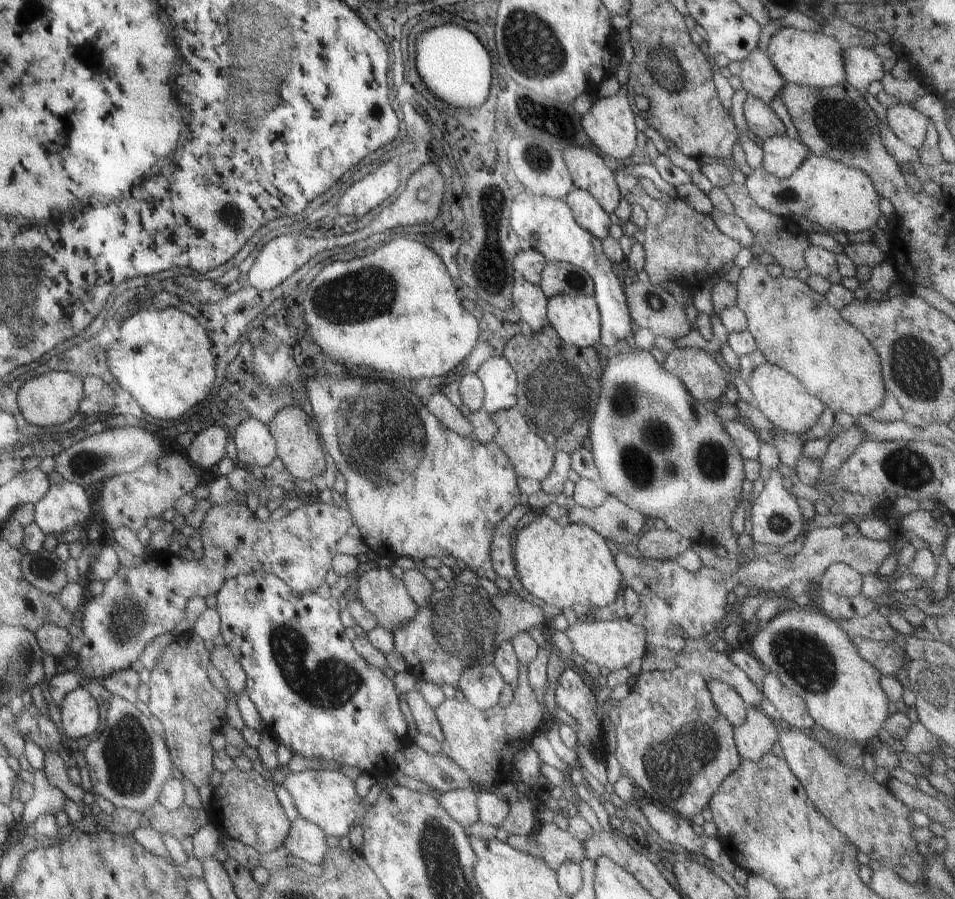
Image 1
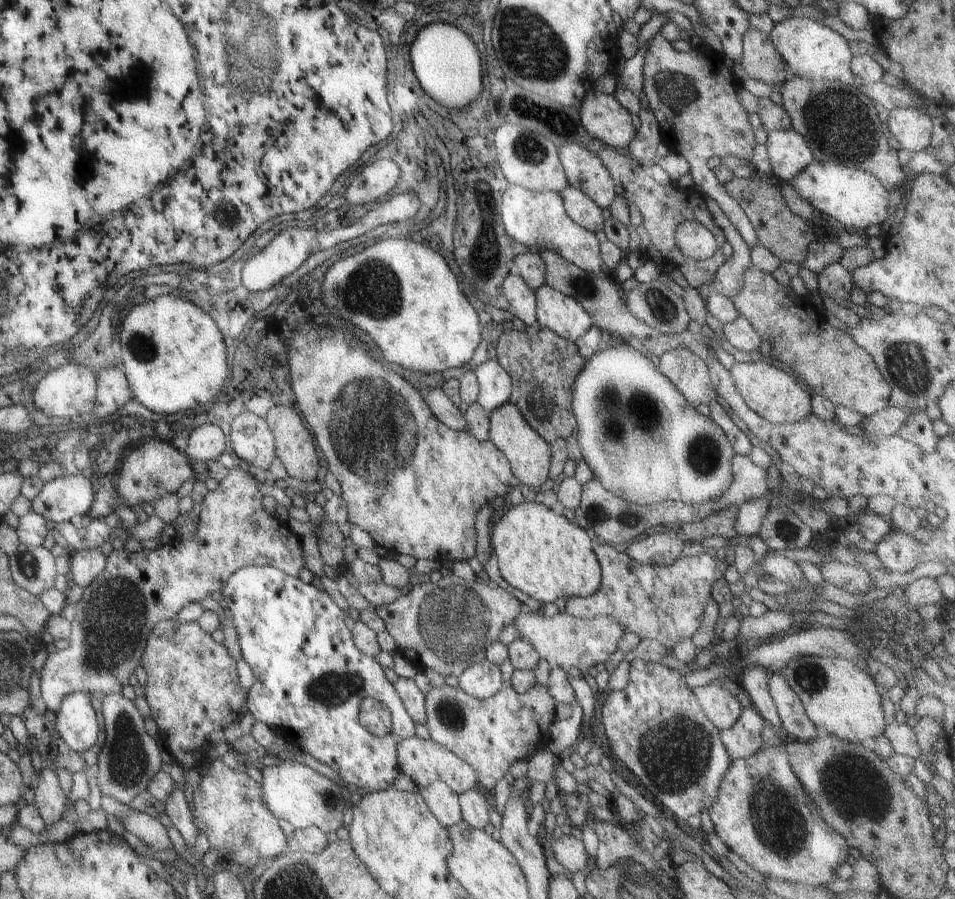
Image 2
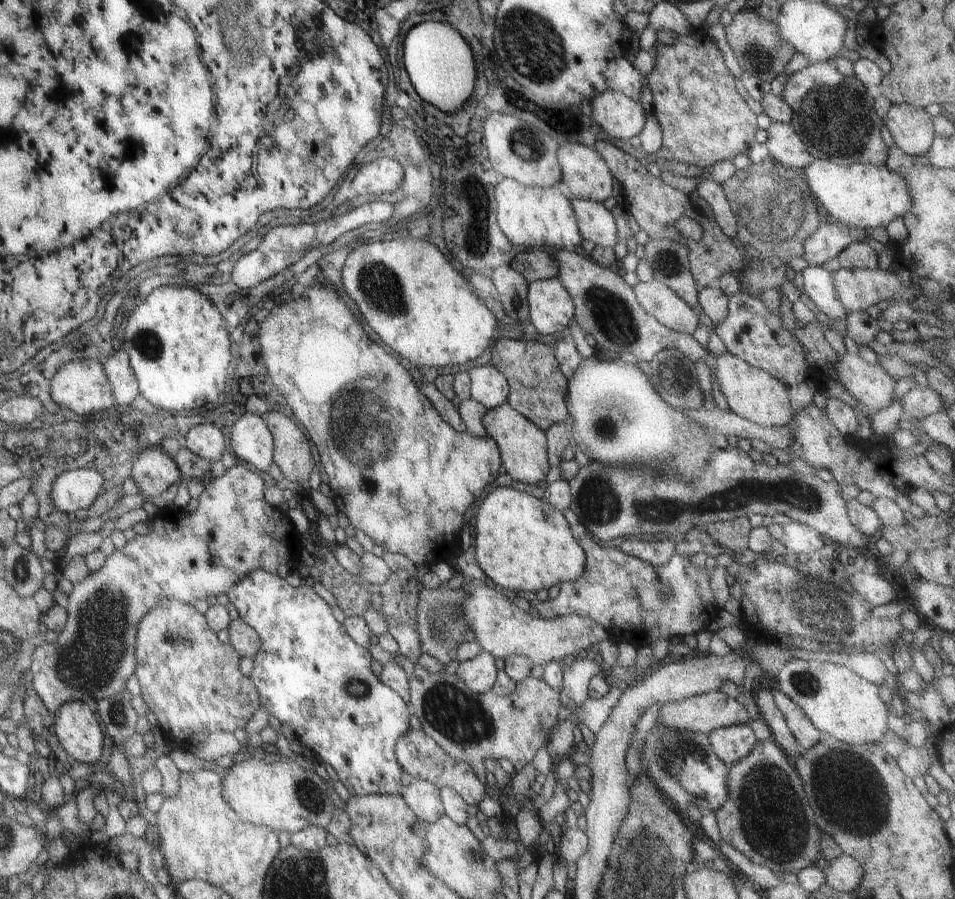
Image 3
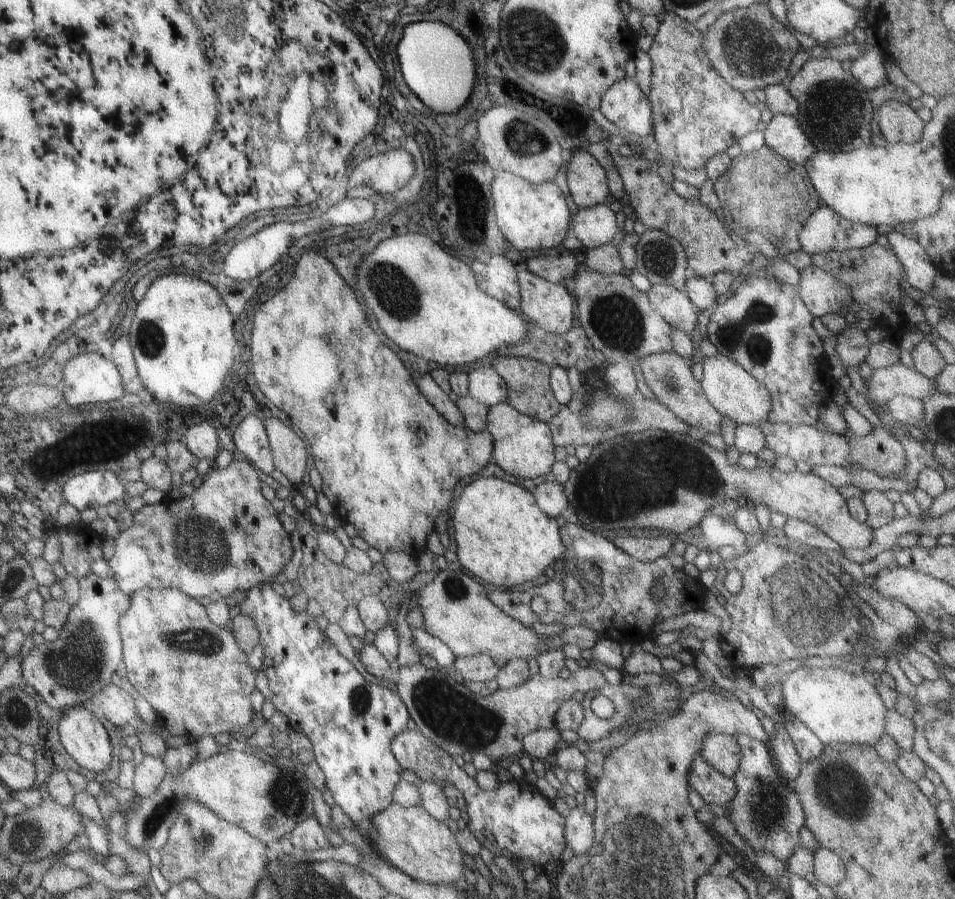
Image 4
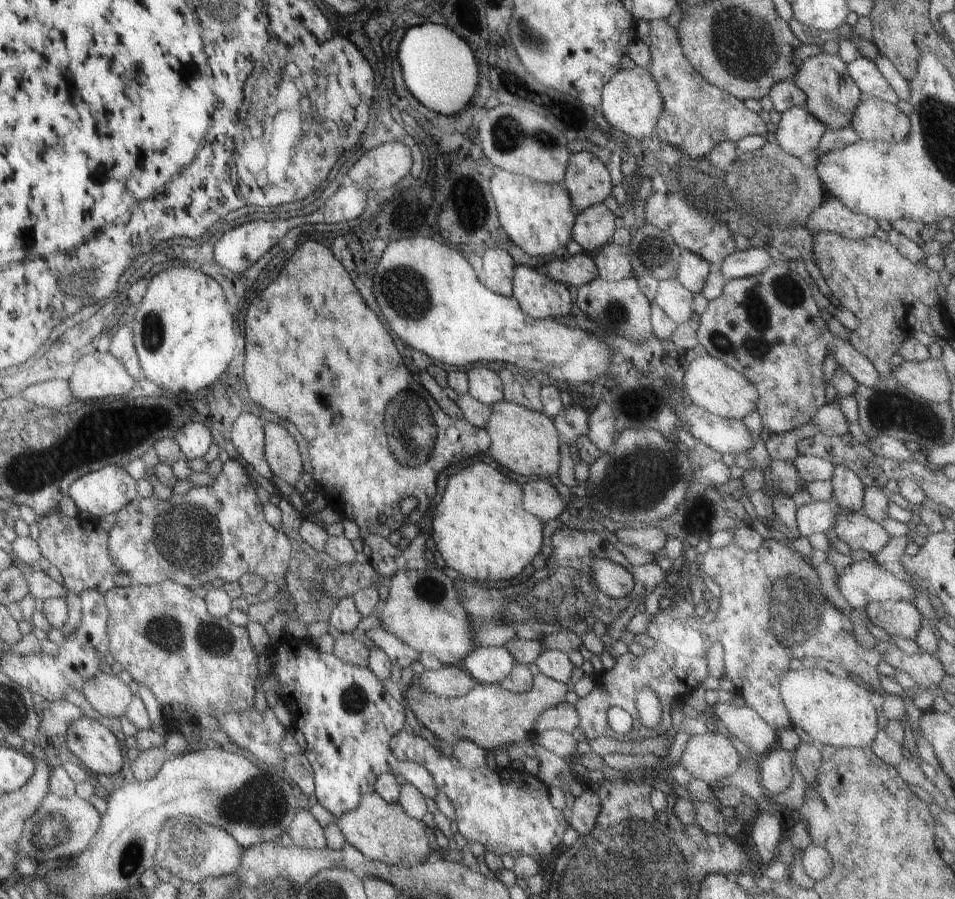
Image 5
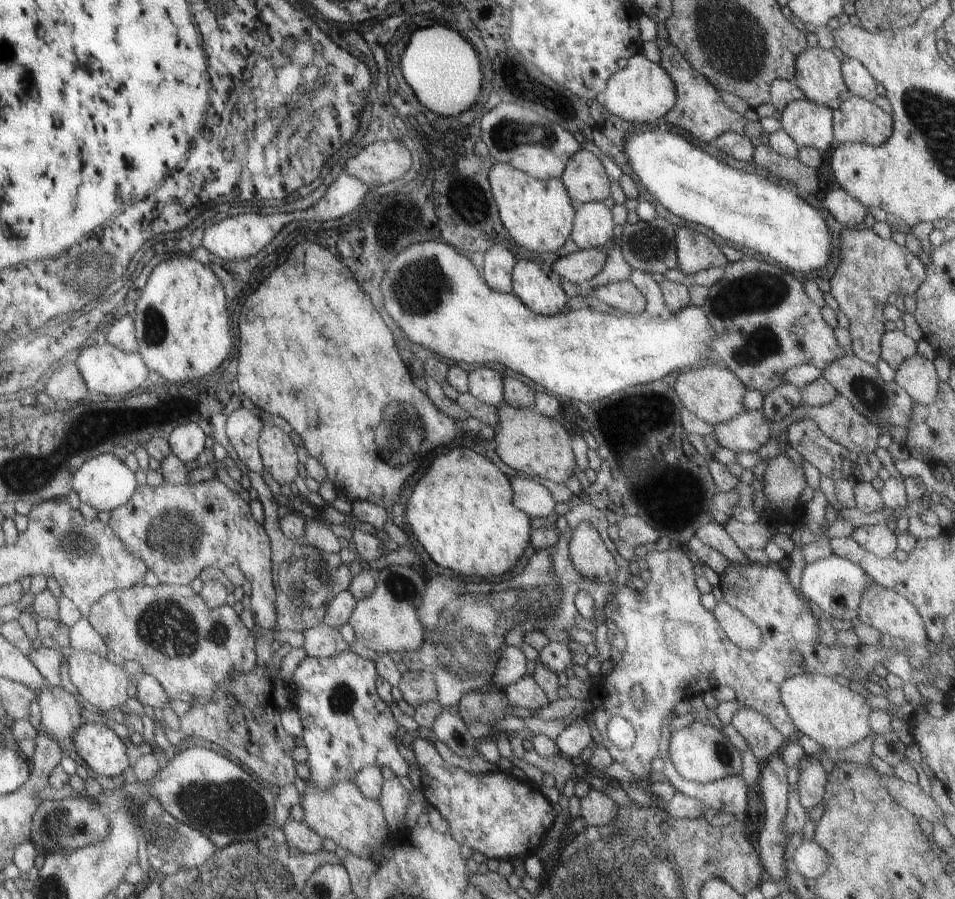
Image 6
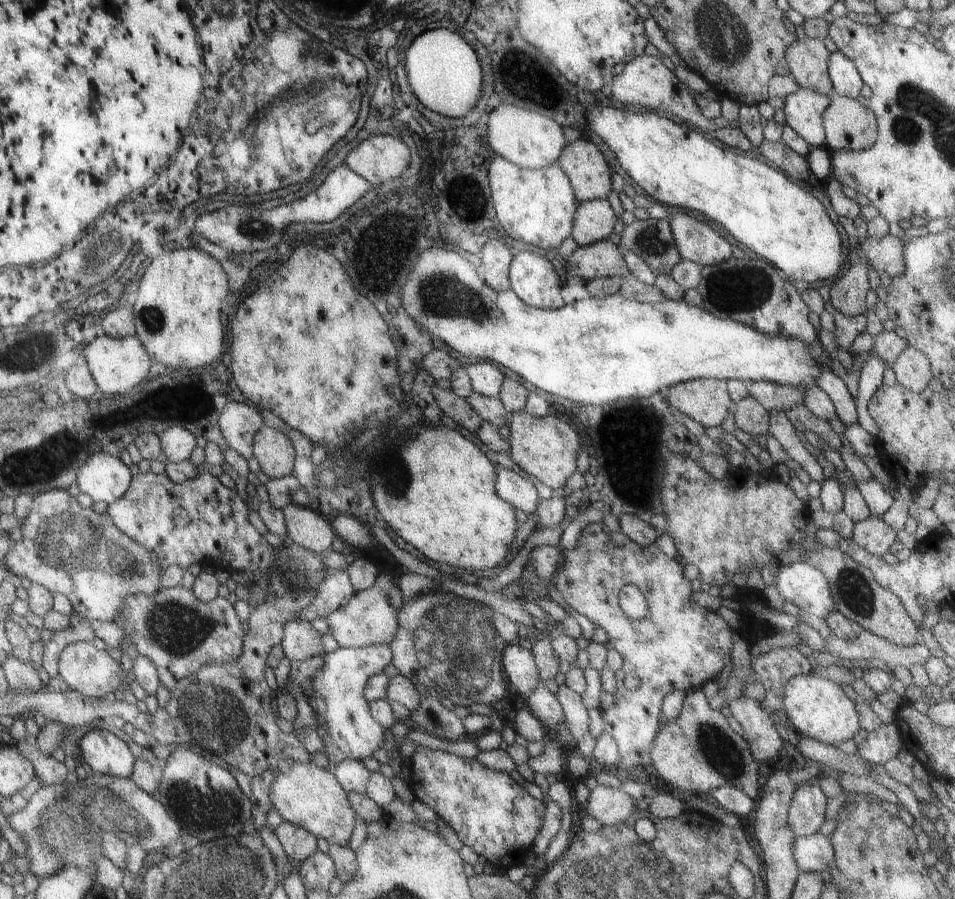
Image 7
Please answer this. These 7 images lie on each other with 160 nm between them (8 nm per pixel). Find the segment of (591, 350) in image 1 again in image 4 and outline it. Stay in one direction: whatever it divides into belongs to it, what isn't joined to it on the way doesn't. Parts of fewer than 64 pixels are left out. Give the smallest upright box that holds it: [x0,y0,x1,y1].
[489,355,560,423]

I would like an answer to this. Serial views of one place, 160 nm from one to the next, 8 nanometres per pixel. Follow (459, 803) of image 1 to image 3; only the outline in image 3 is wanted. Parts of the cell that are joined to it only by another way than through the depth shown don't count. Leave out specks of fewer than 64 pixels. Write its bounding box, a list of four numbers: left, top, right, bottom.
[398,780,443,823]

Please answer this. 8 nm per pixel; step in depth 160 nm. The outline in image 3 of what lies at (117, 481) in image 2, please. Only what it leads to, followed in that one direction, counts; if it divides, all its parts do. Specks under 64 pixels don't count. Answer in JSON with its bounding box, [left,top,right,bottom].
[130,447,180,500]

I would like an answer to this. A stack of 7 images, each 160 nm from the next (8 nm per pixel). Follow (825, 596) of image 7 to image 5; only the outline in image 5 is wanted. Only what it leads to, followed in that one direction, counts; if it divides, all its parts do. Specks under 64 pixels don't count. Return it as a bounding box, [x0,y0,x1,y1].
[833,561,916,614]

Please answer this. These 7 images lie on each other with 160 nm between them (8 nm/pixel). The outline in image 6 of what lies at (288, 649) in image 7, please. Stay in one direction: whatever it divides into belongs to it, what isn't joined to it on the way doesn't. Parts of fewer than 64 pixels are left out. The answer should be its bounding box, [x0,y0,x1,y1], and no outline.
[299,624,349,658]

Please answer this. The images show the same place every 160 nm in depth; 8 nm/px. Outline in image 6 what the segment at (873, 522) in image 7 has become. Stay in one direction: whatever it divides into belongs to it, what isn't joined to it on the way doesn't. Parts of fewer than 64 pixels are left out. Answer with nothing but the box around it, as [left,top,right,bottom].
[849,524,896,558]

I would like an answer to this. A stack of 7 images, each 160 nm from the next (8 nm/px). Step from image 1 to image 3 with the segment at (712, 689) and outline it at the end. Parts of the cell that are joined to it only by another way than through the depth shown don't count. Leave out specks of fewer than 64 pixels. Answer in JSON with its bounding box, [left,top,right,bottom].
[655,690,750,734]

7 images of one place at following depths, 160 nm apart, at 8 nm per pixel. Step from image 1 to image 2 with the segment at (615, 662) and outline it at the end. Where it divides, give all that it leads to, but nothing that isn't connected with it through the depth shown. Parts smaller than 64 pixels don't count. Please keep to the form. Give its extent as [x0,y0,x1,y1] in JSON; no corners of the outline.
[511,612,624,672]

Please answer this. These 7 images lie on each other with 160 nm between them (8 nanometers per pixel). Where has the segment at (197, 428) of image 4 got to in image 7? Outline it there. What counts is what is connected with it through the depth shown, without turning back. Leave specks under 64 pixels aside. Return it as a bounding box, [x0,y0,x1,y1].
[158,428,196,463]

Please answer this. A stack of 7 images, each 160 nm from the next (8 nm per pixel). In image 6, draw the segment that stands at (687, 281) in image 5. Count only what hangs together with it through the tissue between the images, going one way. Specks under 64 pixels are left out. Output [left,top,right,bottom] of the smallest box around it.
[675,226,727,274]

